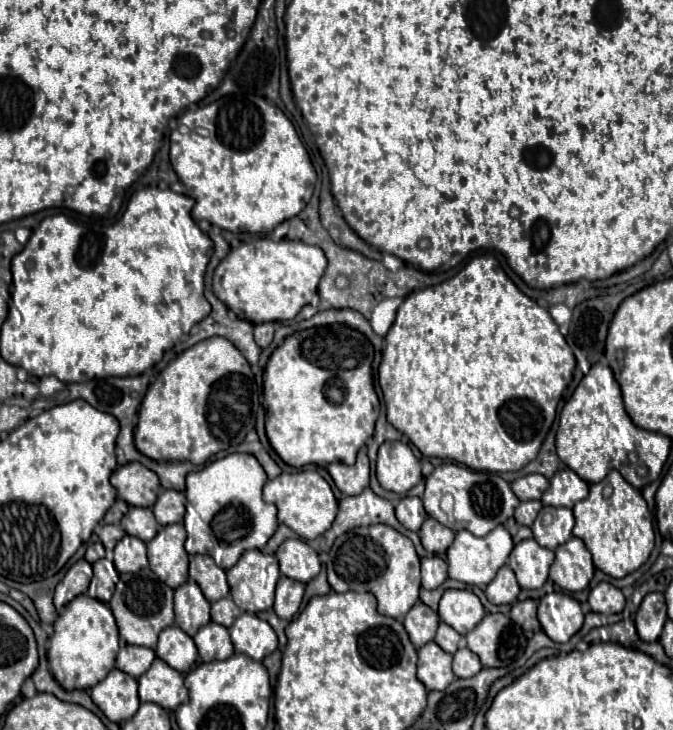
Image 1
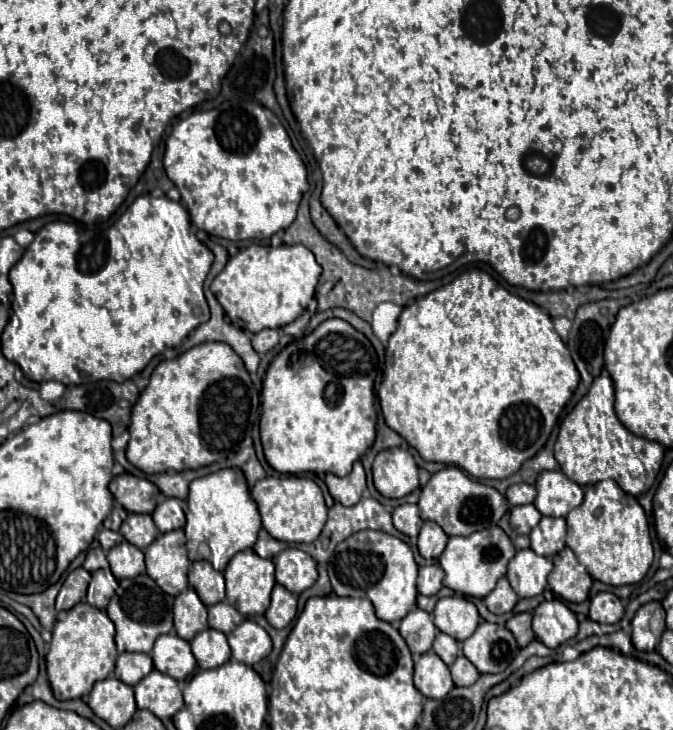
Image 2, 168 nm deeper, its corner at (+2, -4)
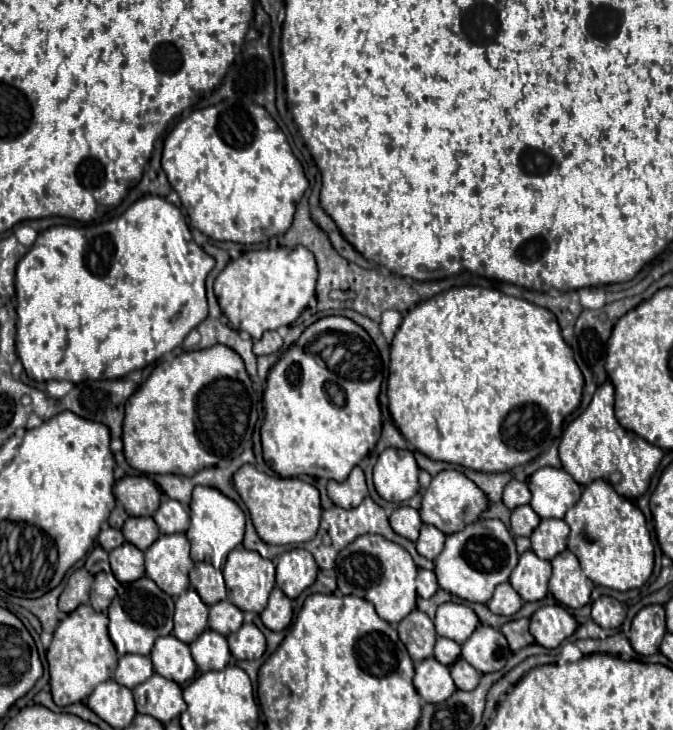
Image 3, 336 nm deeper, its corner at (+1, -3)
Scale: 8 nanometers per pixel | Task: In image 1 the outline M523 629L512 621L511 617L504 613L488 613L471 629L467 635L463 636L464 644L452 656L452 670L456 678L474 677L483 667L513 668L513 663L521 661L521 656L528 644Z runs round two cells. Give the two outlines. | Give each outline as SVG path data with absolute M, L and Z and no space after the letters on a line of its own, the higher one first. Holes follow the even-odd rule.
M488 613L479 622L479 624L471 629L467 635L463 636L464 645L479 657L484 667L494 668L513 668L513 663L521 661L521 656L528 644L528 638L525 637L523 629L512 621L511 617L504 613Z
M464 644L452 657L452 670L456 678L474 677L484 667L479 657L475 656L475 653L472 653Z

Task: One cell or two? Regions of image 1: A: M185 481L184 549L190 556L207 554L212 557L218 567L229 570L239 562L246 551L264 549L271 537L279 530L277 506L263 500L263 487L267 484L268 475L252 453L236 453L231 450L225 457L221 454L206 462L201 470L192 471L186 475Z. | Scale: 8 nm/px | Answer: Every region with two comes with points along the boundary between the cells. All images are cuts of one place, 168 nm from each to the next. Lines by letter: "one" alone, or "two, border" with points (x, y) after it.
A: one

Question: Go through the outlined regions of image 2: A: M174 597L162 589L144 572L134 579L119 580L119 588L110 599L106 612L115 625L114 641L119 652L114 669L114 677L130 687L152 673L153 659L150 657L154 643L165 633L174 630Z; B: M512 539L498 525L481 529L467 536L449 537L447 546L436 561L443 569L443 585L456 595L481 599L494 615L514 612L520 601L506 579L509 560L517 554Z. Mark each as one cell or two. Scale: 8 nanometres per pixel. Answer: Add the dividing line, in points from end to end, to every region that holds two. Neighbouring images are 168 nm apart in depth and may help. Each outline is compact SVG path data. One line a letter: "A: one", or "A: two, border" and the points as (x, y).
A: two, border (119, 653), (121, 651), (137, 651), (149, 654)
B: two, border (505, 577), (503, 576), (481, 599)

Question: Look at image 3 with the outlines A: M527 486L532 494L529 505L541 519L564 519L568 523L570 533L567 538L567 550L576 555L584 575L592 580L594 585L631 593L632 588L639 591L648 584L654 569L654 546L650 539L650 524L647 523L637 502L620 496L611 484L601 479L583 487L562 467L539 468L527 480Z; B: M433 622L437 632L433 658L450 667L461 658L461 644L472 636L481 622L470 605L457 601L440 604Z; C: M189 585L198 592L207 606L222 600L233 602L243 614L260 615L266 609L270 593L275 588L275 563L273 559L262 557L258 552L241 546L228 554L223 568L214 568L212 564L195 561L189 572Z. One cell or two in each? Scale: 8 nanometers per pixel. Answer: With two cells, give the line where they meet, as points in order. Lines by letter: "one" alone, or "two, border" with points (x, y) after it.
A: two, border (583, 487), (581, 496), (563, 515), (563, 518)
B: two, border (437, 637), (439, 635), (449, 637), (460, 645)
C: two, border (221, 569), (224, 584), (227, 598)

